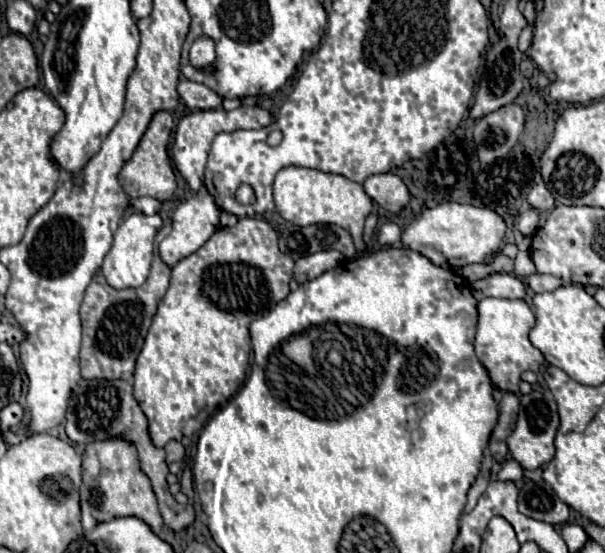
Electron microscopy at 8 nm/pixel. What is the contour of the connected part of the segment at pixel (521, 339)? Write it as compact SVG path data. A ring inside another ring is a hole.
M483 298L477 304L479 324L475 334L475 352L489 372L493 386L503 392L519 392L521 372L539 368L545 364L543 354L529 342L529 330L535 326L535 314L525 300L501 300L501 298Z

